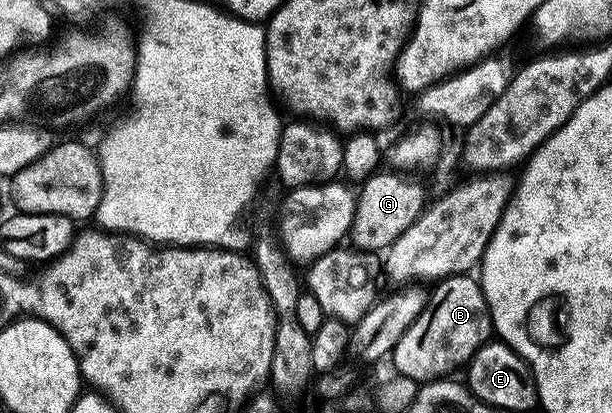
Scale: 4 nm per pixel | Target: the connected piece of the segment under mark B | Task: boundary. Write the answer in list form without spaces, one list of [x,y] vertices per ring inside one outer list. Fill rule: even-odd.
[[[459,275],[459,276],[447,276],[441,278],[433,287],[432,292],[429,294],[426,305],[420,311],[420,315],[416,320],[411,321],[409,325],[401,330],[400,336],[395,340],[392,346],[392,358],[394,357],[394,365],[399,374],[406,376],[408,379],[412,379],[417,383],[429,383],[431,381],[437,381],[439,379],[445,378],[447,375],[453,374],[450,373],[453,369],[461,370],[463,366],[470,362],[474,357],[474,352],[479,349],[481,345],[487,344],[492,337],[492,326],[490,324],[490,308],[486,306],[486,296],[482,290],[481,284],[477,280],[472,279],[473,276],[470,275]]]

